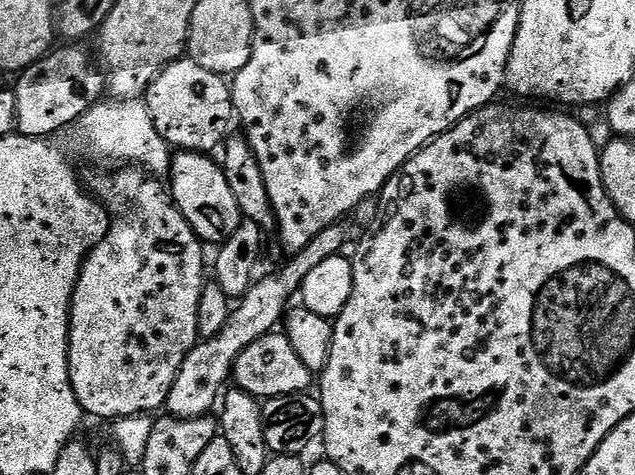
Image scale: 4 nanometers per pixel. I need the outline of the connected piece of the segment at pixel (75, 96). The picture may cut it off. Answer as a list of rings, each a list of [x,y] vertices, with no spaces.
[[[58,46],[16,76],[16,134],[26,135],[29,139],[53,137],[56,131],[61,131],[64,127],[72,128],[106,94],[102,68],[95,59],[93,64],[92,57],[81,48],[84,46],[65,46],[69,47]]]

